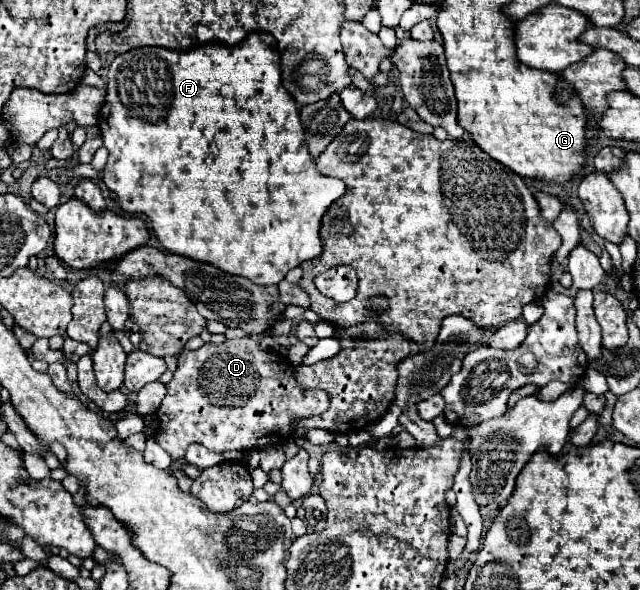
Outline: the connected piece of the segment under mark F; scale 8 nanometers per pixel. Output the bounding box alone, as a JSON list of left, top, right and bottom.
[98,32,346,286]

